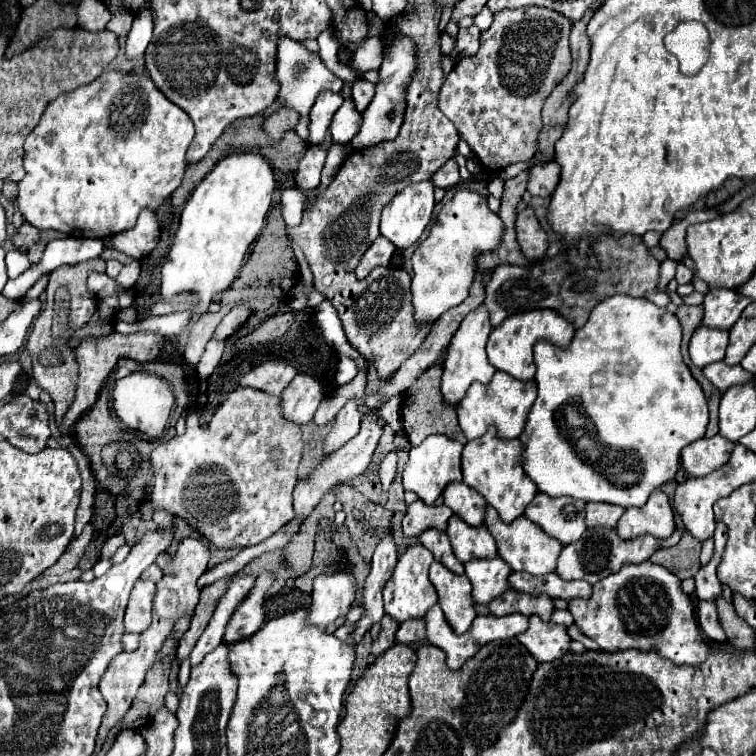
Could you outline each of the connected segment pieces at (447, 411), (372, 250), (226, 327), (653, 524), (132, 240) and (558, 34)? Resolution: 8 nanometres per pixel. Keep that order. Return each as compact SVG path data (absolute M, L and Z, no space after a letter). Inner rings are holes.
M433 365L429 367L423 375L419 375L419 379L413 383L413 387L407 391L405 401L401 405L401 417L403 417L403 431L407 433L411 445L419 445L423 439L427 439L433 433L441 433L447 435L451 439L461 441L463 445L467 443L459 423L457 423L457 413L455 407L443 407L443 399L439 395L439 379L441 379L441 365Z
M381 235L379 239L373 241L373 245L371 245L371 247L365 251L365 255L361 257L355 275L357 275L359 279L363 279L363 277L369 275L369 271L371 271L373 267L389 265L393 253L395 253L395 245L393 245L389 239L383 239L383 235Z
M239 305L239 307L235 307L235 309L231 309L225 317L223 317L223 321L217 325L217 329L213 331L213 341L223 341L227 335L233 335L243 323L245 323L245 319L249 317L249 307L245 307L245 305Z
M653 491L643 507L629 507L619 519L617 535L621 539L635 539L639 535L653 535L667 539L675 529L673 509L663 491Z
M143 209L137 225L129 231L113 235L113 249L119 249L135 259L149 255L159 243L159 223L157 215L151 209Z
M503 9L495 13L493 25L481 33L479 51L471 57L459 59L455 69L447 75L439 91L439 109L457 125L461 139L469 143L473 155L485 169L497 173L511 163L529 161L535 153L535 135L539 133L541 107L547 95L555 89L557 83L565 79L567 71L571 69L569 31L569 19L551 9Z

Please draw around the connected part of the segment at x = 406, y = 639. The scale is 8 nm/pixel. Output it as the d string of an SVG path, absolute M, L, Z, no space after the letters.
M407 619L399 625L395 637L403 645L419 645L425 641L425 625L421 619Z

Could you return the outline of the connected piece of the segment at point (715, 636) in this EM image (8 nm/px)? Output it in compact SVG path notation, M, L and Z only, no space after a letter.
M699 601L697 617L699 617L699 625L701 625L703 633L711 641L725 641L727 639L723 635L723 629L721 629L719 621L717 621L717 611L715 611L715 603L713 601Z

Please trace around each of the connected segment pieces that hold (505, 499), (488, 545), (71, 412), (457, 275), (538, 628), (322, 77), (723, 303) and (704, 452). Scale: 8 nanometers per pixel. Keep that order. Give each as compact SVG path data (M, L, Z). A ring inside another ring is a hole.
M483 435L483 439L475 439L475 443L467 443L463 449L463 481L497 509L503 523L511 523L521 517L537 495L535 483L527 479L523 469L523 453L525 449L519 439L503 443L501 439L495 439L495 435Z
M457 515L449 519L447 535L451 539L455 557L461 563L467 563L471 559L493 559L497 557L497 543L487 531L487 527L471 527L463 523Z
M109 333L109 335L101 335L101 337L87 337L87 339L81 339L79 345L75 347L75 361L77 361L77 367L79 367L79 381L77 381L77 391L75 391L75 399L73 403L69 405L65 417L63 417L63 423L61 427L63 429L69 429L77 423L77 419L91 409L91 405L97 401L97 395L101 391L101 385L103 381L109 377L109 373L113 371L113 367L117 365L117 361L121 357L127 357L127 359L133 359L133 361L153 361L161 349L161 341L163 337L161 335L155 335L155 333L133 333L133 335L123 335L123 333Z
M459 191L437 215L429 237L413 253L413 307L417 321L435 321L445 311L463 303L475 281L479 257L501 245L505 225L501 217L489 211L483 195L475 191Z
M539 615L529 617L529 629L521 633L517 639L541 663L559 659L563 653L567 653L571 641L567 635L567 627L551 625L549 621L543 621Z
M279 37L277 41L277 69L275 69L275 81L279 83L279 93L277 93L277 101L281 103L281 107L285 109L293 109L301 115L301 127L297 129L297 133L301 137L307 137L305 129L307 129L307 111L311 109L311 103L315 103L317 95L321 91L333 91L339 93L343 87L343 81L339 77L335 77L329 69L325 69L325 63L321 61L321 57L313 51L309 51L301 41L289 39L289 37Z
M711 289L703 299L701 325L727 331L747 305L747 299L743 299L735 289Z
M715 435L711 439L699 439L681 451L681 469L689 477L703 477L729 461L733 451L731 441Z

